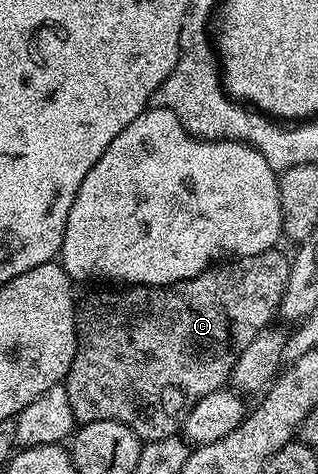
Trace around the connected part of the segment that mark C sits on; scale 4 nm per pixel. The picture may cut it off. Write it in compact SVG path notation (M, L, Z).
M274 247L259 255L247 255L236 259L226 260L226 265L214 264L204 269L186 281L176 281L170 285L130 285L128 287L109 287L106 293L93 293L90 297L80 298L76 306L77 314L77 350L71 363L68 375L63 382L67 391L67 399L71 403L74 422L87 421L118 421L130 429L142 442L158 441L164 437L172 437L182 428L185 417L199 403L204 395L211 395L228 382L229 372L233 369L235 359L259 335L259 331L270 328L269 320L278 316L283 291L287 287L290 258L280 253L280 248Z

